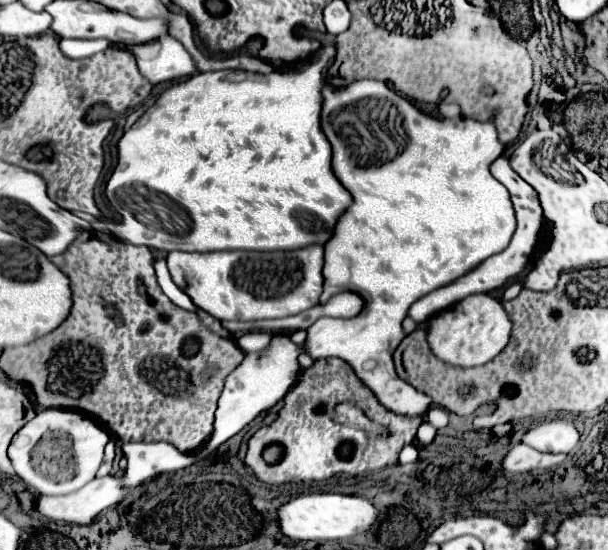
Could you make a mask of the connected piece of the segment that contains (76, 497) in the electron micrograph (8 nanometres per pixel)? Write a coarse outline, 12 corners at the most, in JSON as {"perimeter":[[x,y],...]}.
{"perimeter":[[112,477],[82,489],[40,497],[36,509],[56,523],[88,525],[128,489],[112,489]]}

